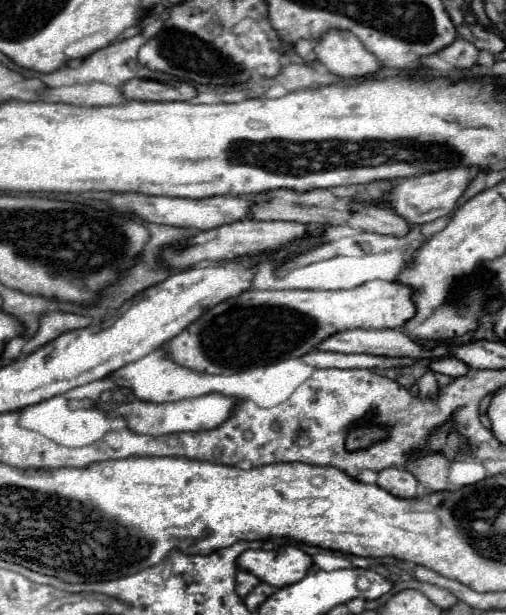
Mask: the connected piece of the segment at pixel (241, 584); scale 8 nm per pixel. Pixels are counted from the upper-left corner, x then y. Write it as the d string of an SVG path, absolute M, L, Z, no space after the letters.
M238 570L238 574L236 574L236 594L238 594L240 598L244 598L258 582L260 582L260 580L258 580L256 576L252 576L250 572Z

